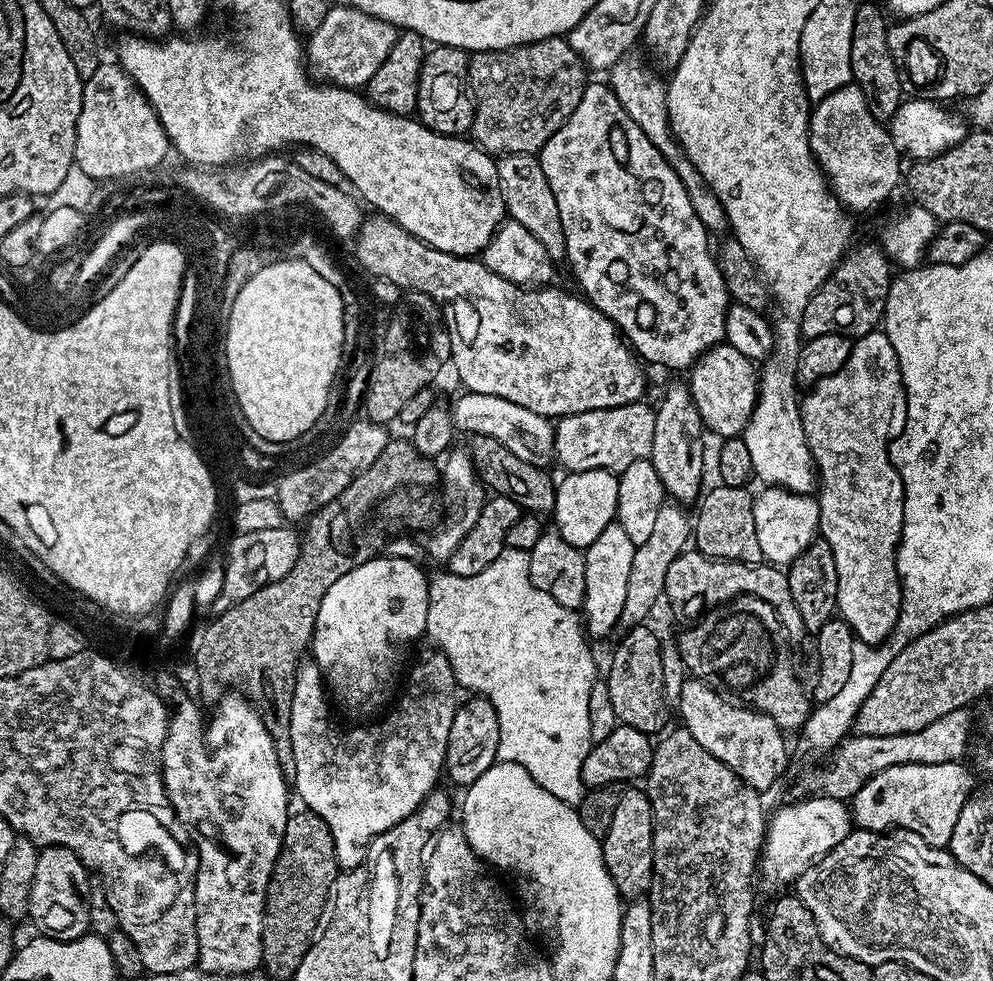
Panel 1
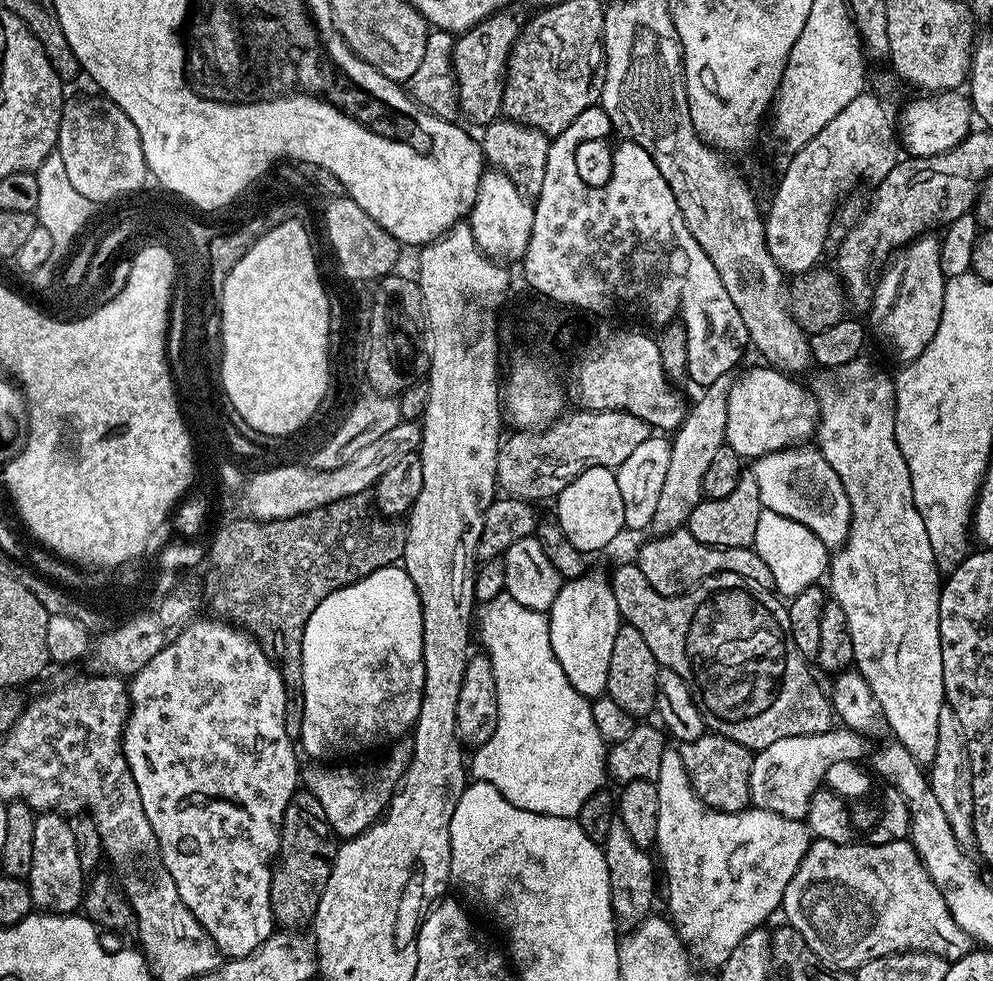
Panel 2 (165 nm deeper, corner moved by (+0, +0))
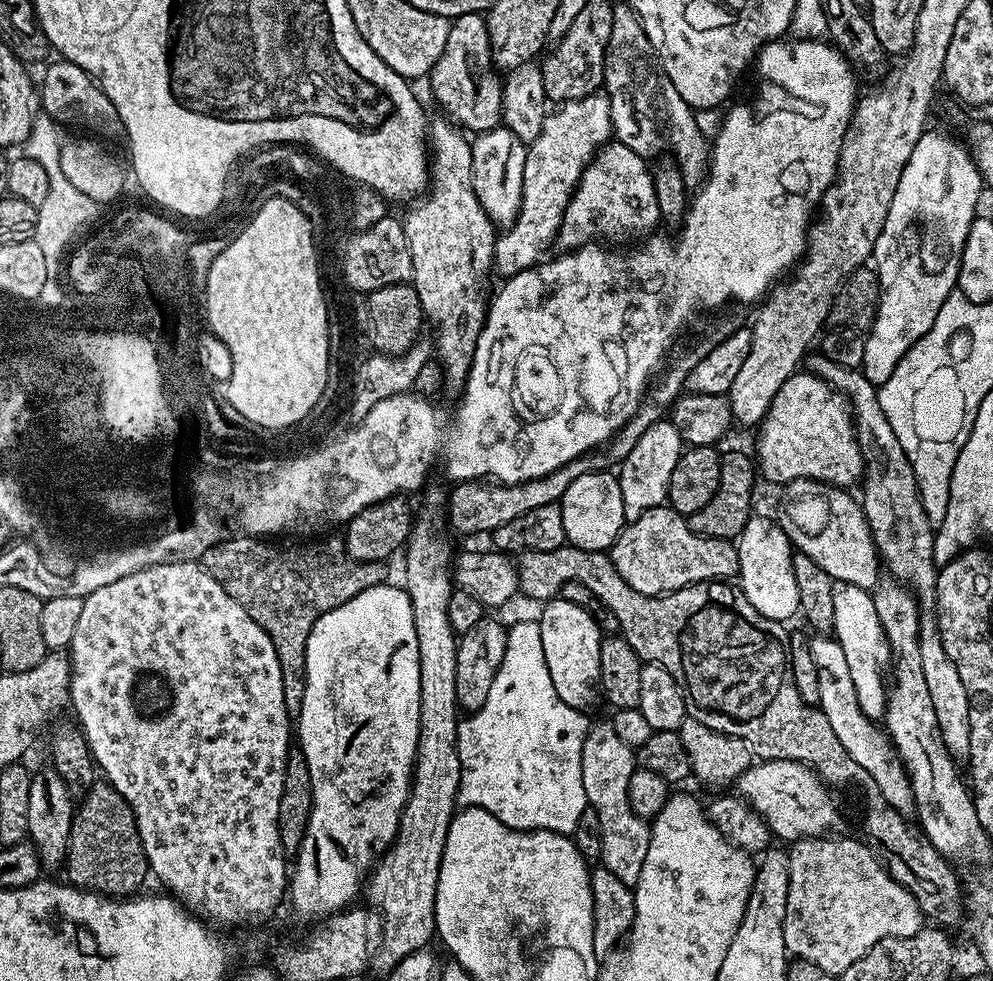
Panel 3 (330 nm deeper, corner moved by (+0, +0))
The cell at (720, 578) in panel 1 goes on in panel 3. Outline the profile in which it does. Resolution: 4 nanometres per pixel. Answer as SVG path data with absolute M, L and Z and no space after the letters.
M669 506L651 508L625 523L612 543L610 555L614 570L618 570L634 590L647 596L677 592L679 588L701 584L703 580L727 581L740 571L740 559L733 541L700 536L685 517Z

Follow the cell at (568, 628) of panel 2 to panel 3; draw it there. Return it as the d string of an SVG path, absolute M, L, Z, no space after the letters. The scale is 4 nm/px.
M560 597L547 601L541 608L542 614L538 616L539 629L542 633L542 648L546 656L547 669L550 670L551 681L554 682L554 690L558 698L566 705L580 711L587 711L588 706L596 700L599 701L601 680L601 642L603 635L595 615L586 608L576 606L572 602L566 602Z

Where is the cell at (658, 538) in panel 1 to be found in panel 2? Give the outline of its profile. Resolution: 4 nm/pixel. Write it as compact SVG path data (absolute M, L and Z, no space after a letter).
M728 376L718 378L718 382L707 385L704 397L689 407L684 415L682 426L671 437L670 467L666 470L666 479L662 482L662 494L658 506L654 509L654 518L650 528L656 536L665 536L668 532L685 527L692 511L697 508L704 496L703 475L710 467L714 454L725 445L726 434L726 398L728 397Z

